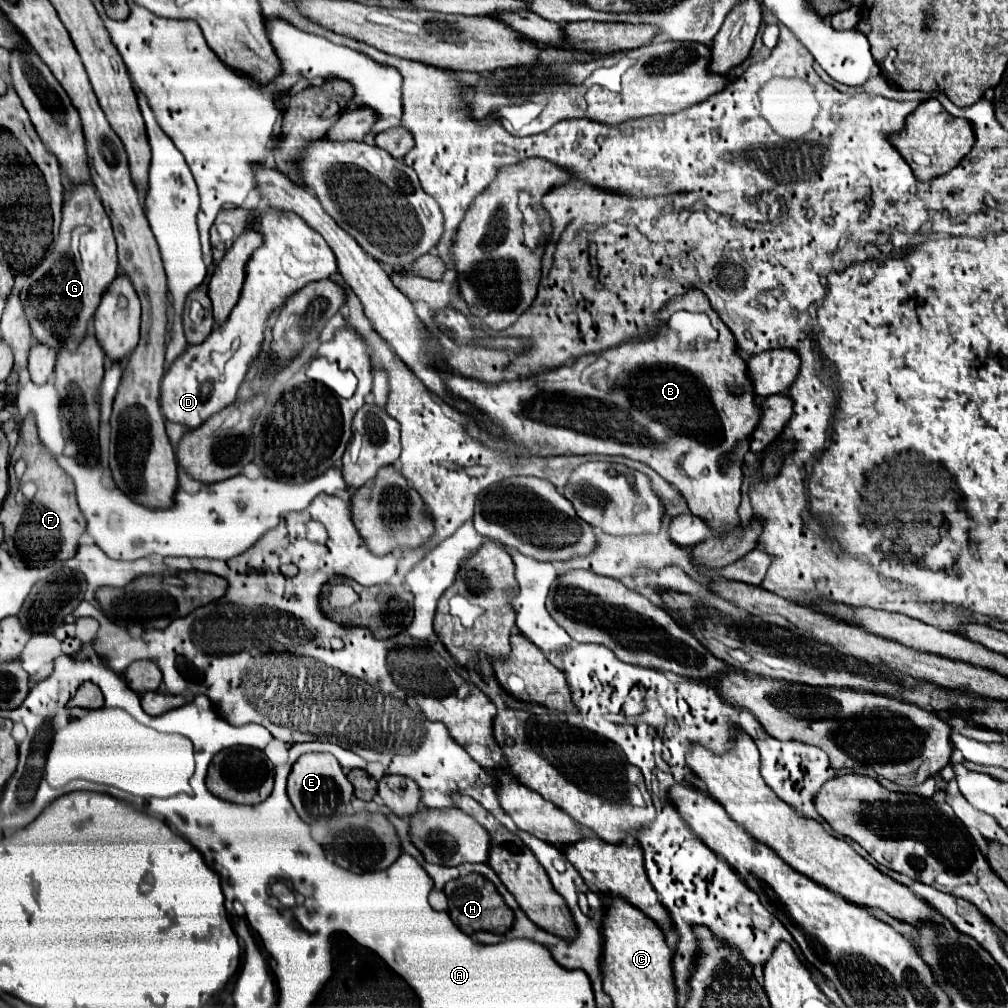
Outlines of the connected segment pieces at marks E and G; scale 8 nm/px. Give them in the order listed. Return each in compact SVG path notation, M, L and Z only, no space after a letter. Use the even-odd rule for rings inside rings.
M308 753L302 755L294 765L288 775L288 785L286 793L290 803L294 805L296 813L300 819L308 825L322 821L322 819L332 819L338 815L344 815L346 809L350 807L352 799L352 783L344 775L338 759L330 753Z
M78 183L68 189L62 205L62 225L54 245L54 251L30 273L28 287L24 293L24 309L36 341L56 349L76 349L84 339L94 311L100 303L104 289L118 275L116 241L112 233L110 219L100 203L96 187L92 183ZM80 225L90 227L88 233L80 237L80 263L76 265L70 253L72 231Z

